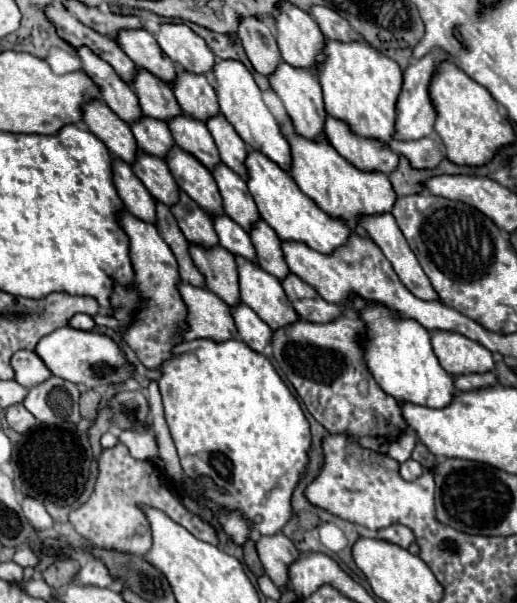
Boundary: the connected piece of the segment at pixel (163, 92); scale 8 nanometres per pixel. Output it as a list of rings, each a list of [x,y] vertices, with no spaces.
[[[147,70],[137,72],[133,88],[139,96],[141,110],[145,116],[163,122],[171,122],[171,118],[181,116],[181,106],[173,96],[173,90]]]

